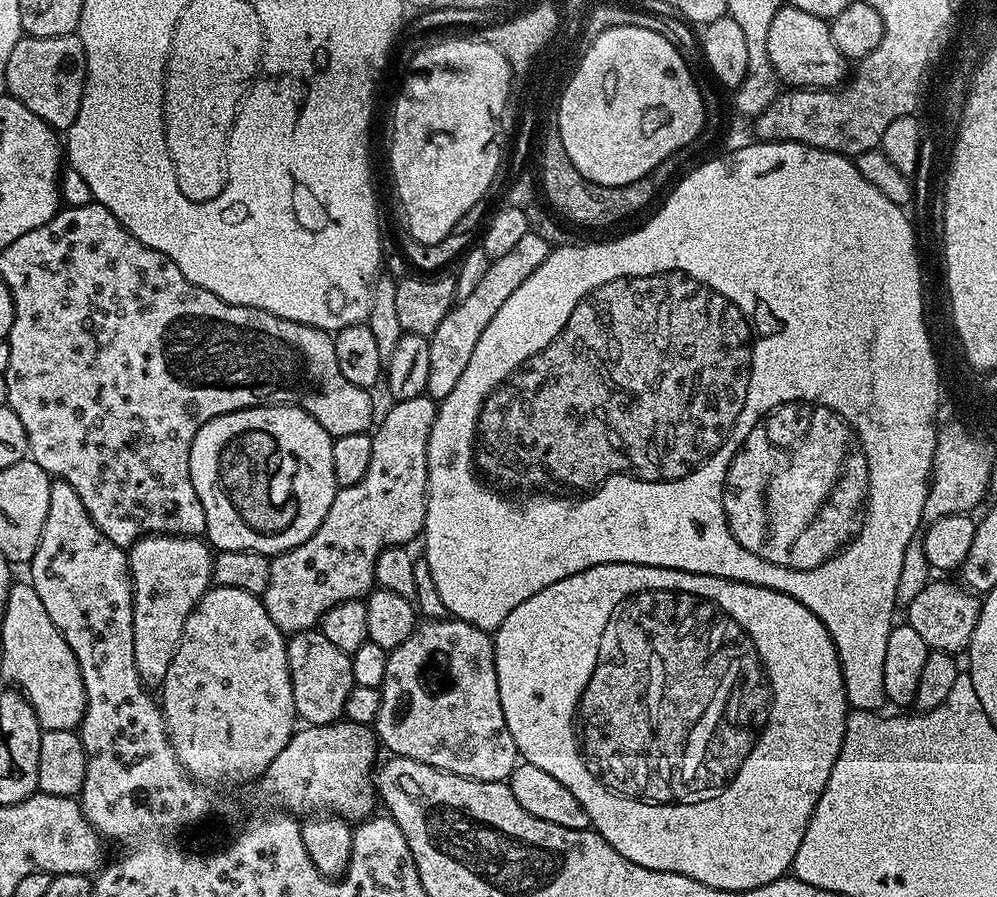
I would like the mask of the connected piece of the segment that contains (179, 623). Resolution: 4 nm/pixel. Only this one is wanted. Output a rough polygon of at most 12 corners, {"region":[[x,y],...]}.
{"region":[[200,536],[140,537],[134,666],[163,685],[186,618],[212,584]]}

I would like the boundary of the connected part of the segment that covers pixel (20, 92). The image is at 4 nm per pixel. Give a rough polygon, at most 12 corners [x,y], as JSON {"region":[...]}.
{"region":[[25,35],[6,62],[7,95],[52,128],[78,118],[79,35]]}

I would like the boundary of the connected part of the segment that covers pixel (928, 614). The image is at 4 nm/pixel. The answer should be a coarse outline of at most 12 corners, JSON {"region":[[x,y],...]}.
{"region":[[933,579],[906,605],[906,622],[933,652],[960,654],[981,597]]}

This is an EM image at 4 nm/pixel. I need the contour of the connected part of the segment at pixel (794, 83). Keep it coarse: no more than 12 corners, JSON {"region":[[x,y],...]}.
{"region":[[781,6],[766,50],[796,90],[834,88],[850,64],[829,21]]}

